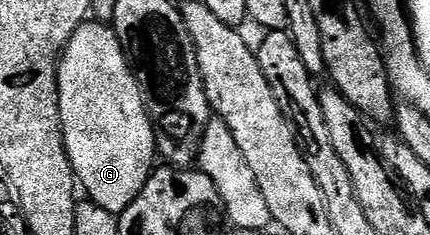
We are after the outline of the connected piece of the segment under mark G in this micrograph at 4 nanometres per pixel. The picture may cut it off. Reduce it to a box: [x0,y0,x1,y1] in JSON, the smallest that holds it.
[57,22,159,212]

